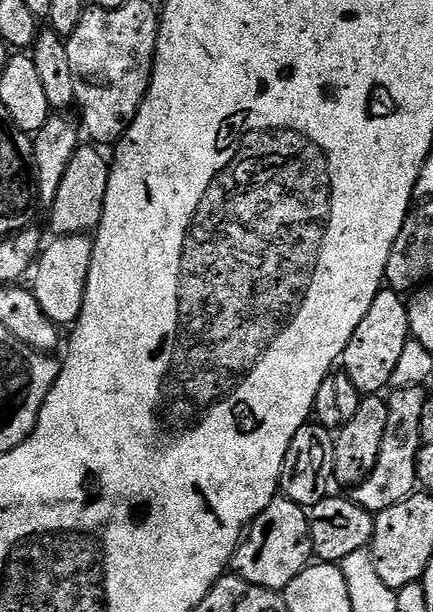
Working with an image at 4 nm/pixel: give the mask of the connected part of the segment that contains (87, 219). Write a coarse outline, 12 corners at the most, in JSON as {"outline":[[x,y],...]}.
{"outline":[[81,144],[58,183],[55,236],[99,230],[109,158]]}

